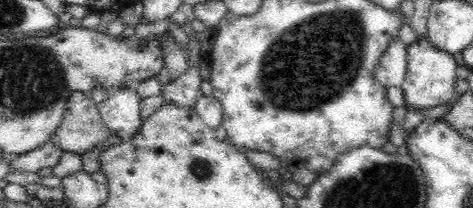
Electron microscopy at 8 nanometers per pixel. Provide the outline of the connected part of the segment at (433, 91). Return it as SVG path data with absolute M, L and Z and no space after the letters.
M427 37L417 38L407 46L407 52L407 71L401 85L405 105L410 109L429 109L454 100L457 65L453 56L432 47Z

